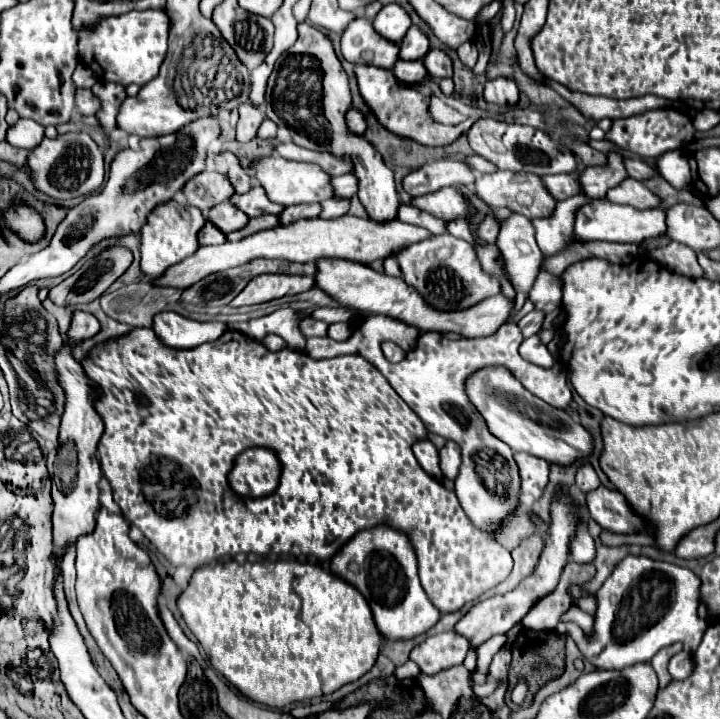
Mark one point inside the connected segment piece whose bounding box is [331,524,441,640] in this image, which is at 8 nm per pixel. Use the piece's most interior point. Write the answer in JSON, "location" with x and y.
{"location":[380,562]}

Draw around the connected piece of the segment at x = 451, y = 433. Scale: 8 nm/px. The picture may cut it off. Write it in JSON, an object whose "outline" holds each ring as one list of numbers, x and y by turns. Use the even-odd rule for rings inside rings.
{"outline":[[507,322,493,336,473,338,473,340,461,338,453,341,443,338,438,332,423,332,417,340,417,346,411,352,407,352,405,360,393,364,389,372,389,374,401,374,403,382,415,382,415,384,429,382,427,386,411,384,411,386,393,386,393,388,409,404,409,408,423,420,429,432,453,440,461,446,463,464,455,480,455,490,457,490,455,494,465,514,473,520,473,524,489,534,501,526,501,520,509,516,517,504,519,472,511,448,489,432,483,416,473,408,471,400,467,398,465,380,473,372,485,366,505,366,531,394,535,394,543,402,557,408,567,408,571,402,567,370,561,368,561,364,553,364,551,368,541,368,523,360,519,354,521,342,523,336,515,322],[443,342,445,342,445,352,443,352]]}

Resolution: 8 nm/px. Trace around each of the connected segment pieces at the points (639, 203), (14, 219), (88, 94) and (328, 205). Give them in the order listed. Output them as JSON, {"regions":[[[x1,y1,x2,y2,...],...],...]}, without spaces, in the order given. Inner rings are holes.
{"regions":[[[625,180,621,182,617,188,611,188,607,192,607,198,611,202,617,202,617,204,629,204,633,208,639,208,639,210,647,210,647,208,657,208,659,206,659,198,639,180]],[[11,206,3,214,5,214,5,224,11,230,15,230,25,242,37,242,45,232,43,218,27,206]],[[79,88,77,90,77,110,85,116,93,116,97,114,97,108,101,108,101,100,97,100,91,90]],[[325,200,325,202,321,202,321,214,319,214,319,218,337,218,337,216,343,216,343,214,347,214,347,210,349,210,349,200]]]}

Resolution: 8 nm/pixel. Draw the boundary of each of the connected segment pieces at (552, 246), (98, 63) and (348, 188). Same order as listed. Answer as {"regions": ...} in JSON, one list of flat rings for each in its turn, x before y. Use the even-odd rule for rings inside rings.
{"regions":[[[575,196,569,200,557,202,557,208,553,210,553,214,549,218,531,220,543,260,559,254,571,246,571,224,573,224,575,208,579,208,579,204,583,204,583,202,589,202,589,198]],[[133,10,123,16,111,16,107,20,101,20,93,32,81,32,79,34,79,56,81,60,97,74,99,80,111,80,123,86,139,84,145,86,149,80,153,80,159,74,159,66,165,60,167,54,167,36,169,36,169,18,163,10]],[[353,174,333,178,333,198,351,198,355,194,357,194,357,178]]]}

